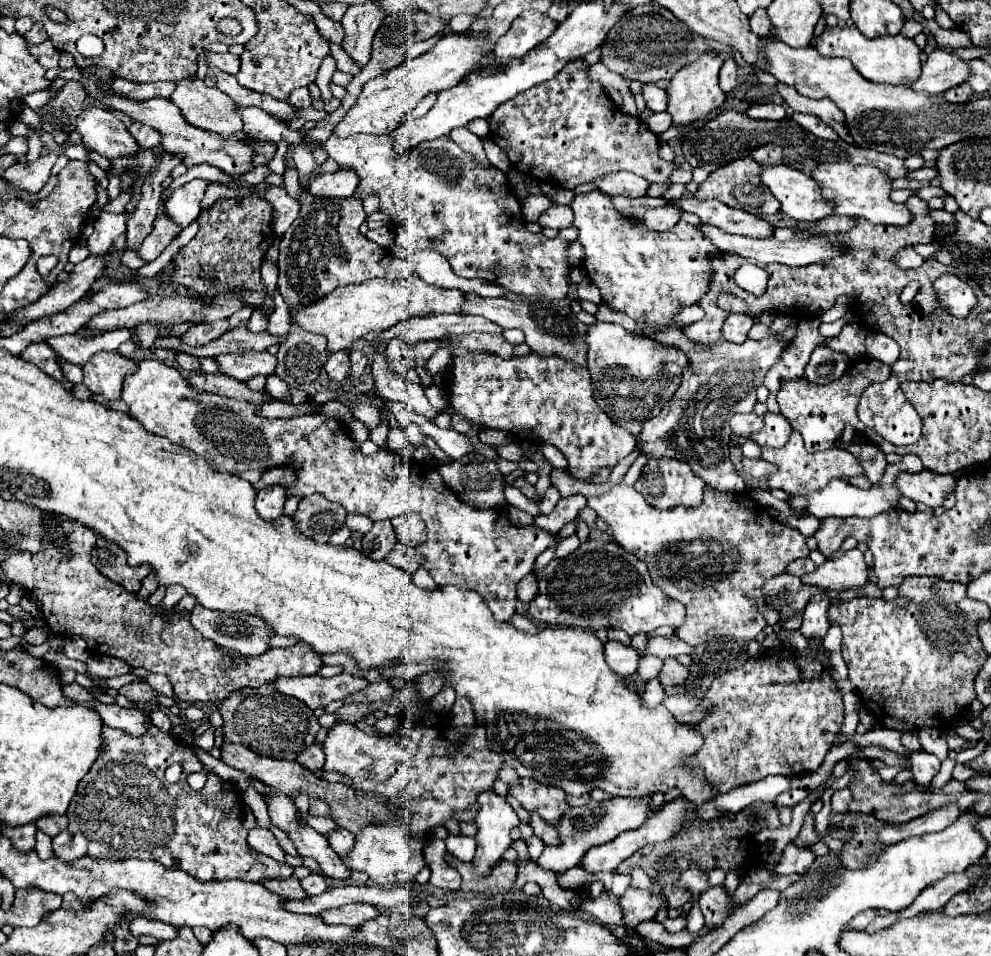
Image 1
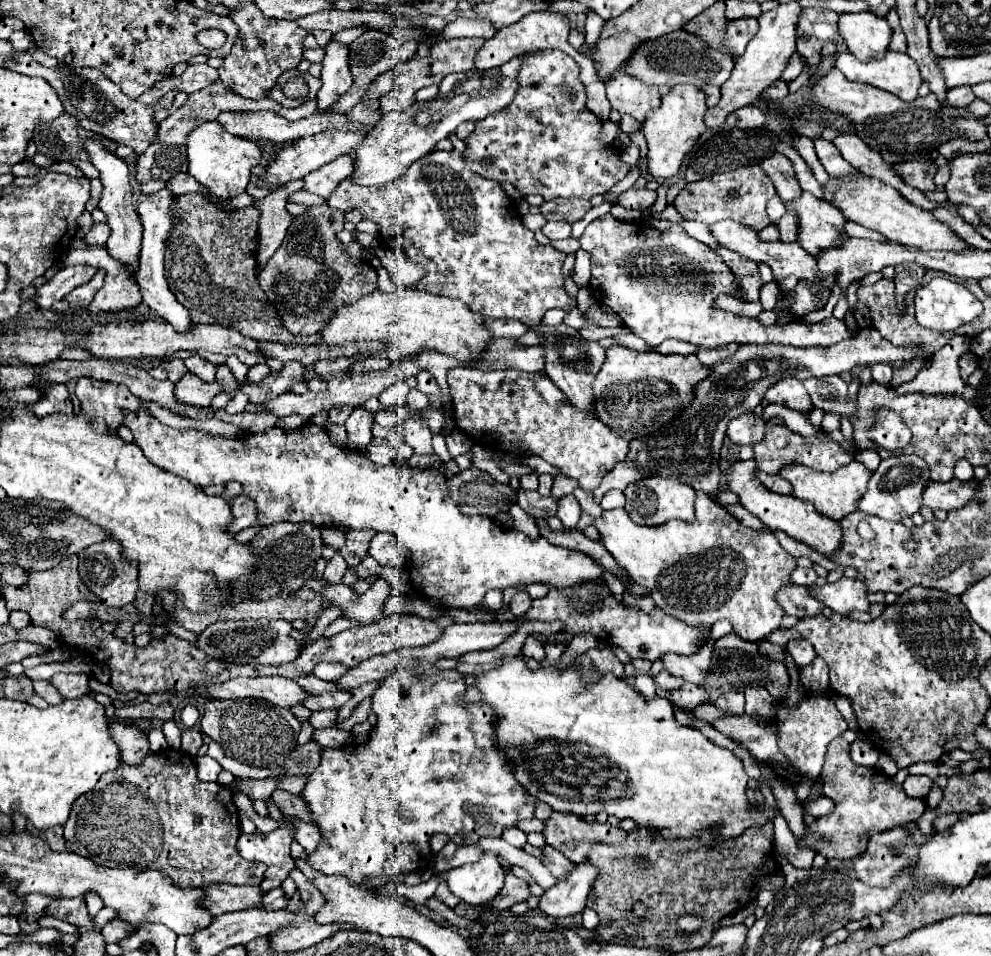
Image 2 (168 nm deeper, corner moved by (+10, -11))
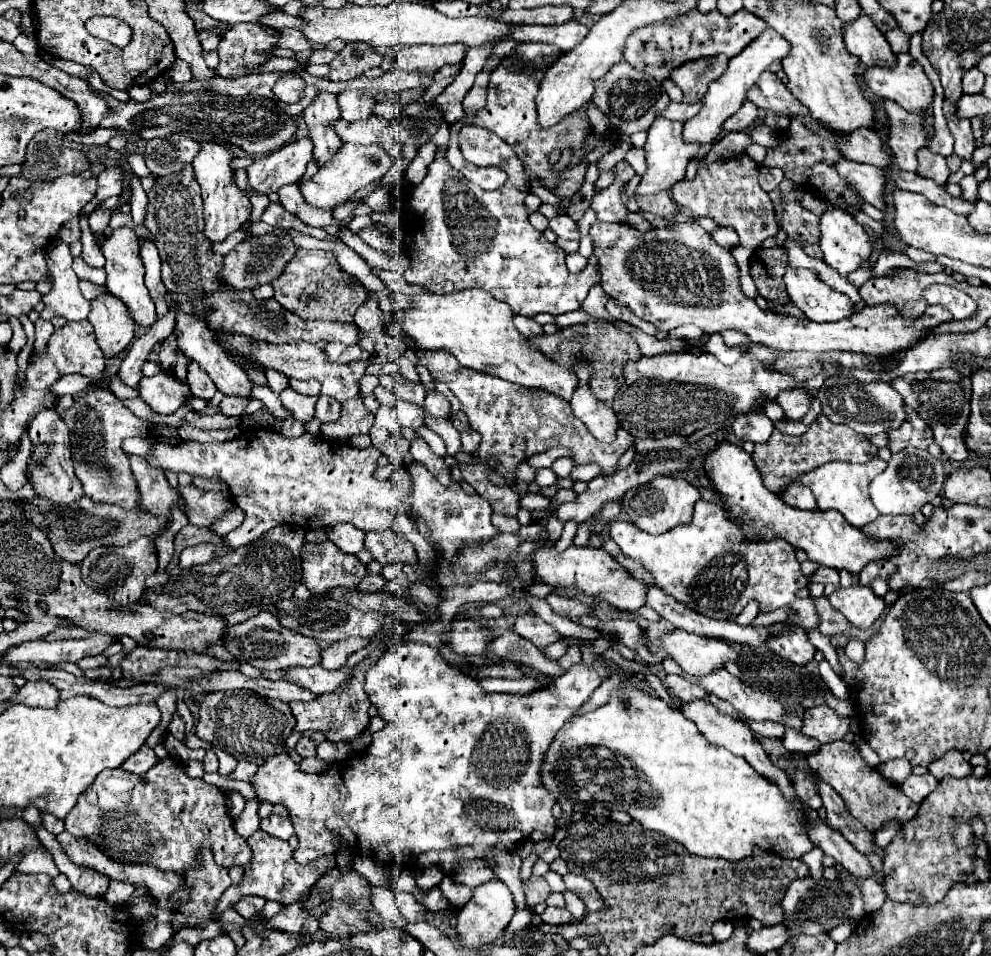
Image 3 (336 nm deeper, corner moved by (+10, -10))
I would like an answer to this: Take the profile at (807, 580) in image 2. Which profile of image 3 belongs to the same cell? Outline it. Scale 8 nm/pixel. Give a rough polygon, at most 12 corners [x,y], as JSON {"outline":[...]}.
{"outline":[[820,567],[810,583],[840,583],[836,569]]}

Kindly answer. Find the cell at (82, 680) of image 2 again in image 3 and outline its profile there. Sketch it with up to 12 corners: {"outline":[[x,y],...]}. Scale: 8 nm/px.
{"outline":[[46,681],[26,683],[8,703],[54,707],[60,695]]}

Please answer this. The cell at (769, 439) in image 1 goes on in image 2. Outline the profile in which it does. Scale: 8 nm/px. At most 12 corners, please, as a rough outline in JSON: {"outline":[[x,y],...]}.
{"outline":[[766,424],[754,446],[758,470],[778,474],[788,462],[834,472],[854,460],[832,438],[798,438]]}

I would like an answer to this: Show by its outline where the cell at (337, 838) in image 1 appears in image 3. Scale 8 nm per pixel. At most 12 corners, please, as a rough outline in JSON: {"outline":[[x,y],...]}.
{"outline":[[270,815],[260,829],[278,839],[294,835],[290,817]]}

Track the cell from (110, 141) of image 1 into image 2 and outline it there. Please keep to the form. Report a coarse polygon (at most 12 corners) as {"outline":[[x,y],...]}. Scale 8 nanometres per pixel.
{"outline":[[84,140],[104,186],[98,208],[112,234],[106,250],[138,270],[142,226],[128,164]]}

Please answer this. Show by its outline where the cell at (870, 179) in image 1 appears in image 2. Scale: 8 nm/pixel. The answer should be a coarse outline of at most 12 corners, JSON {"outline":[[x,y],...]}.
{"outline":[[878,178],[840,182],[834,206],[890,242],[968,248]]}

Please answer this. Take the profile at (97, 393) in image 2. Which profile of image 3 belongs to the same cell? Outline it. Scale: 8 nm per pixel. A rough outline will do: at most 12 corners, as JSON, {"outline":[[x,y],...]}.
{"outline":[[104,387],[60,413],[84,495],[136,509],[140,499],[122,451],[146,437]]}

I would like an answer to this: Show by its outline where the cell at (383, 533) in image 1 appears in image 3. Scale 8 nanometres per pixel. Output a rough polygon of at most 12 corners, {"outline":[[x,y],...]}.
{"outline":[[354,525],[326,529],[326,537],[350,555],[364,547],[364,531]]}

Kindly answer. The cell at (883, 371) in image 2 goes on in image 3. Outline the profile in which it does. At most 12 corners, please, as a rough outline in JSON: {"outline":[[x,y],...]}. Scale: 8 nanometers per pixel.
{"outline":[[956,369],[896,377],[894,389],[964,461],[970,377]]}

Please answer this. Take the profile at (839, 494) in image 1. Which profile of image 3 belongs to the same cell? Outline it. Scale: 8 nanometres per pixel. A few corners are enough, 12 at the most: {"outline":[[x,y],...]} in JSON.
{"outline":[[892,455],[870,483],[882,515],[912,515],[942,493],[944,461]]}

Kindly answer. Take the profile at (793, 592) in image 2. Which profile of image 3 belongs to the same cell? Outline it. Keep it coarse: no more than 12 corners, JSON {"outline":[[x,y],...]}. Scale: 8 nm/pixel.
{"outline":[[826,597],[814,599],[822,619],[822,635],[832,637],[850,629]]}

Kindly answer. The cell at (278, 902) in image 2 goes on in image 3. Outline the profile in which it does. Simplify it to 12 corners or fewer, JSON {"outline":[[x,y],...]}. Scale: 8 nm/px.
{"outline":[[256,895],[242,897],[232,905],[244,919],[264,907],[266,899]]}

